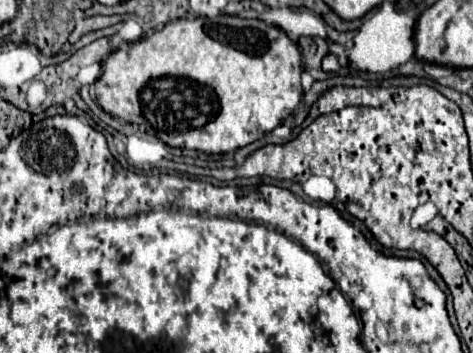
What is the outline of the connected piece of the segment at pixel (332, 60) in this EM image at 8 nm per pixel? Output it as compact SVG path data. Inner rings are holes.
M328 52L328 54L326 54L326 58L322 60L322 70L324 70L324 72L338 72L340 68L342 68L340 58L338 58L336 54Z

